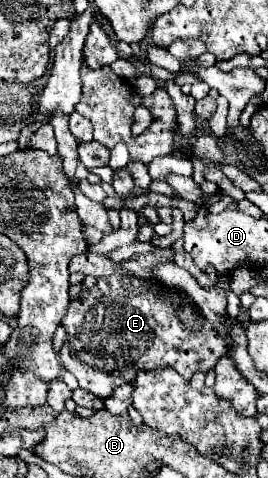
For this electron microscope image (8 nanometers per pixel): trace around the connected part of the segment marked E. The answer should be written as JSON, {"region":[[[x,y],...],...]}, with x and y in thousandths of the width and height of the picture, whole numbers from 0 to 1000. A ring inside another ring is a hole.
{"region":[[[455,575],[366,584],[366,592],[343,605],[306,609],[276,630],[261,630],[254,655],[231,667],[239,684],[254,688],[254,701],[246,701],[246,718],[224,730],[224,755],[239,772],[254,772],[291,793],[306,814],[396,835],[418,826],[433,810],[493,801],[515,776],[597,772],[597,768],[642,768],[694,797],[709,797],[709,789],[731,776],[769,780],[776,772],[806,764],[806,755],[828,743],[843,743],[843,713],[791,692],[791,680],[776,672],[761,672],[746,701],[709,701],[709,692],[694,692],[679,676],[664,672],[657,642],[634,630],[582,626],[590,621],[582,605],[493,617],[455,605],[448,588],[455,588]]]}

